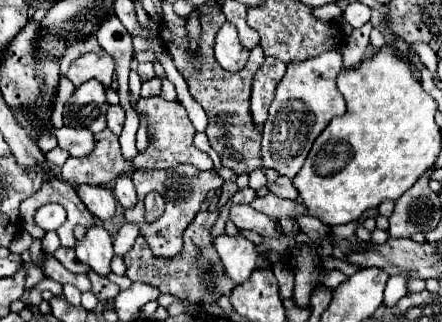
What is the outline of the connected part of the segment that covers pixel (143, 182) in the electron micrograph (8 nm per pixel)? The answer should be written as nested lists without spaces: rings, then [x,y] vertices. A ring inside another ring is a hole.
[[[177,164],[173,168],[165,168],[165,170],[137,170],[133,176],[135,182],[135,190],[137,190],[137,206],[133,210],[125,210],[125,218],[127,222],[139,224],[139,232],[141,236],[147,240],[151,252],[155,256],[163,256],[163,258],[171,258],[175,254],[179,254],[183,250],[183,232],[185,228],[191,224],[191,220],[195,218],[195,214],[201,208],[201,202],[205,200],[209,190],[217,190],[223,184],[223,178],[215,172],[215,170],[197,170],[191,164]],[[147,192],[159,192],[165,202],[167,208],[163,212],[163,216],[157,222],[147,222],[145,220],[145,208],[143,208],[143,198],[147,196]]]

